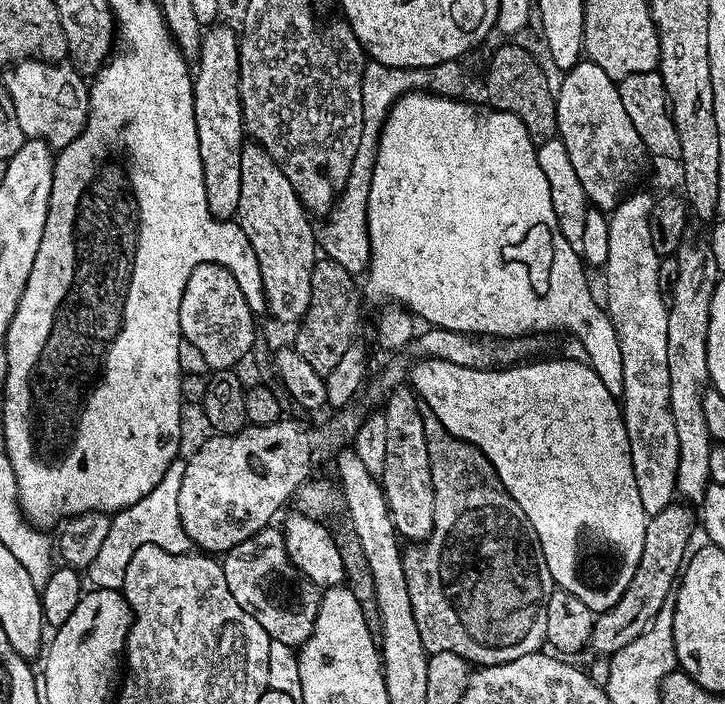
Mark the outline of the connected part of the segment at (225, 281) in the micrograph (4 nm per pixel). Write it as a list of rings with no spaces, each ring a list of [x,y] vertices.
[[[199,264],[186,282],[180,307],[180,335],[202,352],[212,370],[232,370],[252,351],[257,317],[240,289],[237,273],[223,264]]]

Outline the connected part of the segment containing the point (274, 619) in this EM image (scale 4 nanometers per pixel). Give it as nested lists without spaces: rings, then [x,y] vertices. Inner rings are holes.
[[[269,526],[246,538],[246,542],[223,553],[222,563],[226,586],[230,586],[234,602],[238,602],[246,614],[253,616],[268,636],[293,646],[308,641],[318,618],[322,588],[310,578],[301,576],[292,565],[283,531],[279,527]]]

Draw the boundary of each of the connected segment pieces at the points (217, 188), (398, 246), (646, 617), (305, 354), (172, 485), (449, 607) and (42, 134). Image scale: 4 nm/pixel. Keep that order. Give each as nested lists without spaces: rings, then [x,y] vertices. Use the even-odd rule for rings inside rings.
[[[216,22],[211,25],[200,37],[200,55],[198,63],[194,68],[194,83],[192,85],[192,101],[194,102],[194,122],[198,130],[198,154],[202,154],[202,174],[206,182],[206,202],[210,206],[210,214],[217,220],[232,220],[238,210],[238,198],[242,194],[242,150],[246,143],[246,129],[244,126],[244,107],[240,101],[240,42],[237,29],[227,28],[223,22]]]
[[[411,92],[401,98],[390,111],[384,120],[384,129],[380,131],[380,141],[376,147],[376,161],[374,162],[374,170],[370,178],[370,198],[368,199],[368,237],[370,238],[370,250],[372,258],[370,267],[366,273],[366,281],[368,280],[368,292],[366,288],[366,296],[372,300],[388,300],[384,302],[395,302],[397,305],[403,306],[409,312],[415,314],[425,325],[433,328],[445,328],[446,330],[454,330],[455,332],[467,332],[477,336],[486,336],[489,338],[503,338],[505,336],[530,336],[533,334],[545,334],[544,332],[569,332],[578,343],[584,347],[583,355],[586,357],[587,363],[592,365],[592,369],[598,374],[598,378],[602,378],[602,382],[606,386],[606,390],[610,390],[610,394],[619,398],[622,394],[622,346],[618,342],[618,334],[612,325],[612,319],[608,317],[607,311],[598,301],[592,297],[592,288],[588,285],[588,276],[586,264],[581,257],[581,253],[570,243],[566,242],[566,238],[562,238],[562,230],[558,230],[558,218],[554,218],[554,202],[550,202],[550,186],[546,182],[546,174],[542,174],[542,166],[538,166],[538,158],[536,157],[537,145],[533,144],[530,134],[526,134],[526,126],[522,126],[522,122],[518,122],[518,118],[514,118],[514,114],[509,112],[499,112],[497,108],[491,106],[483,106],[479,108],[476,104],[467,104],[467,99],[453,98],[451,96],[433,96],[430,92]]]
[[[673,502],[658,514],[648,517],[646,538],[642,538],[642,554],[638,558],[638,566],[626,594],[618,598],[618,602],[608,612],[601,612],[595,617],[591,647],[596,647],[604,655],[611,656],[622,646],[630,646],[638,634],[645,632],[654,622],[658,610],[673,595],[674,585],[682,572],[682,565],[689,555],[688,543],[692,540],[692,531],[698,524],[692,521],[692,512],[684,502]]]
[[[327,258],[317,259],[314,270],[310,274],[310,306],[306,310],[303,320],[299,321],[298,327],[295,329],[297,332],[294,347],[298,354],[302,354],[302,358],[306,358],[306,363],[312,369],[318,370],[318,374],[322,377],[327,378],[334,370],[334,366],[338,366],[342,354],[346,354],[346,350],[354,347],[355,340],[352,339],[355,338],[356,331],[360,328],[360,296],[362,300],[361,289],[359,292],[356,284],[358,284],[357,277],[342,270],[342,266],[338,266],[338,262]]]
[[[183,463],[170,465],[154,490],[150,490],[150,494],[146,494],[138,502],[134,502],[111,517],[110,534],[106,534],[98,555],[86,569],[87,579],[89,581],[92,579],[91,583],[95,587],[123,589],[126,566],[130,566],[130,558],[134,558],[134,550],[142,546],[158,546],[170,554],[182,554],[193,547],[186,530],[182,530],[182,518],[178,518],[178,490],[182,487],[183,473]]]
[[[430,411],[424,412],[422,426],[426,430],[426,454],[430,458],[430,478],[434,486],[434,526],[428,539],[419,546],[412,546],[404,552],[404,570],[406,572],[406,590],[410,592],[410,606],[414,610],[414,622],[418,622],[418,634],[422,634],[422,646],[429,654],[445,652],[446,654],[458,654],[458,658],[468,661],[472,666],[487,666],[489,664],[505,664],[514,662],[514,658],[522,658],[526,654],[534,654],[545,647],[547,641],[546,614],[547,603],[550,602],[554,591],[550,566],[546,566],[546,558],[542,554],[542,546],[518,502],[502,486],[498,474],[492,463],[468,440],[460,436],[450,434],[438,418]]]
[[[17,60],[2,76],[2,83],[8,88],[10,98],[14,102],[14,111],[18,114],[18,126],[22,126],[22,134],[26,138],[45,140],[53,149],[65,148],[70,141],[78,138],[88,117],[89,85],[71,63],[49,62],[46,60]]]

